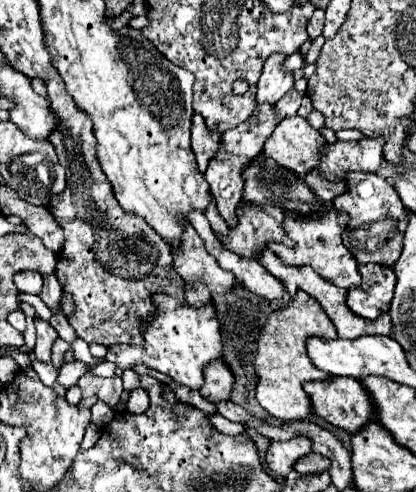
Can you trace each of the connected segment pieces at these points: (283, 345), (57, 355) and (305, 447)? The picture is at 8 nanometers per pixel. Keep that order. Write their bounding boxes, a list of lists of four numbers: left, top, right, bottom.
[[253,292,337,422],[51,338,69,368],[265,436,311,476]]

